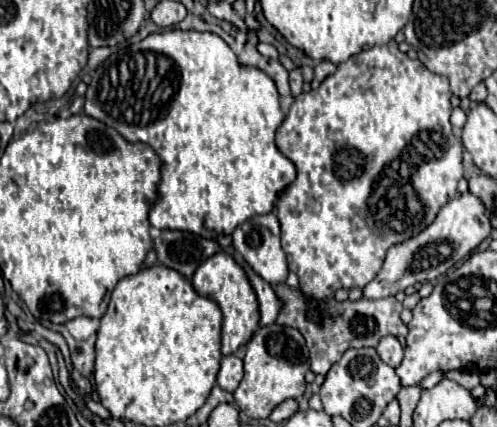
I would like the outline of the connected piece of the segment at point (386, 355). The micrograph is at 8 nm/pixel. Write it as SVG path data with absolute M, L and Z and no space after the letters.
M392 335L384 337L384 339L378 343L376 351L378 351L380 359L382 359L384 363L388 363L390 367L398 367L398 365L402 363L402 359L404 359L404 347L402 347L400 341Z

